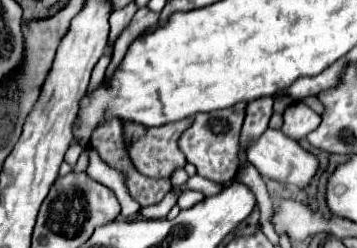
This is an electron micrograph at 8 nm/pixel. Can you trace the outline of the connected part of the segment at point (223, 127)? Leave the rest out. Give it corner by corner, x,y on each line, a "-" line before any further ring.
238,102
230,110
214,110
196,114
194,124
182,134
180,150
186,160
196,166
198,174
216,182
232,182
238,172
238,136
246,116
246,102

